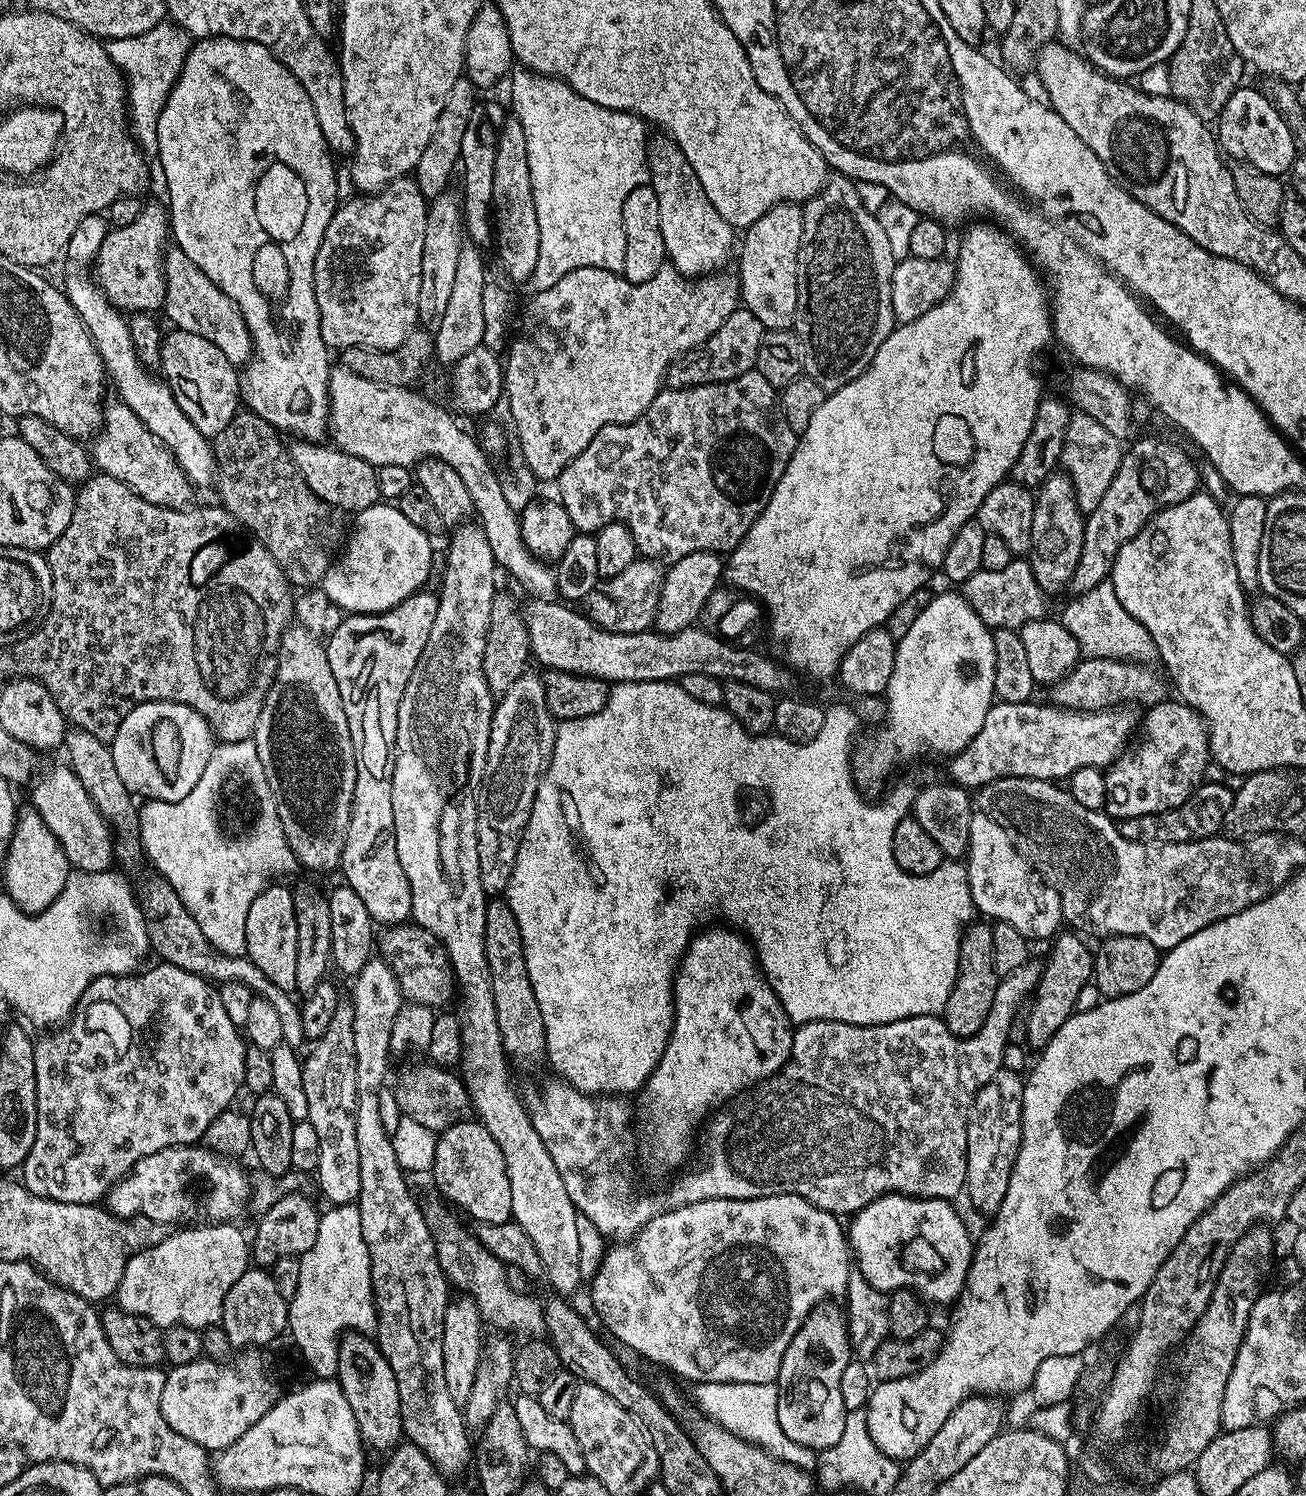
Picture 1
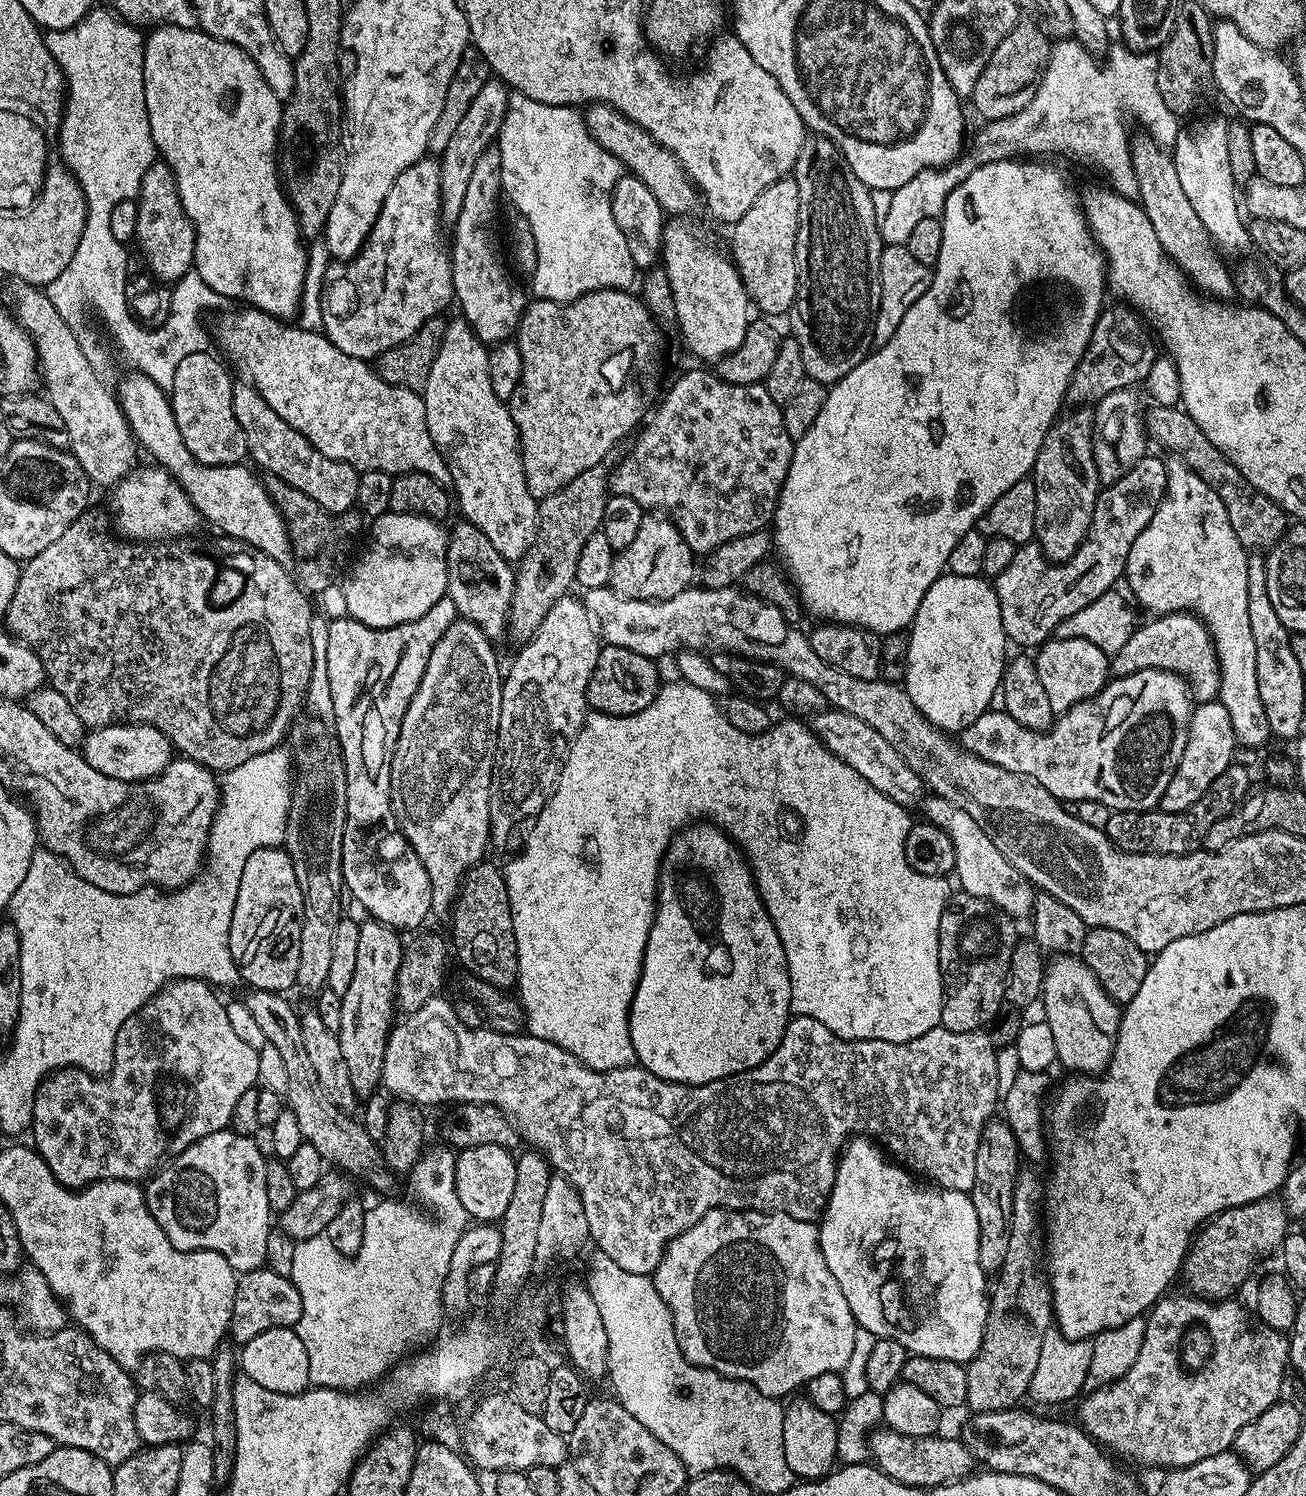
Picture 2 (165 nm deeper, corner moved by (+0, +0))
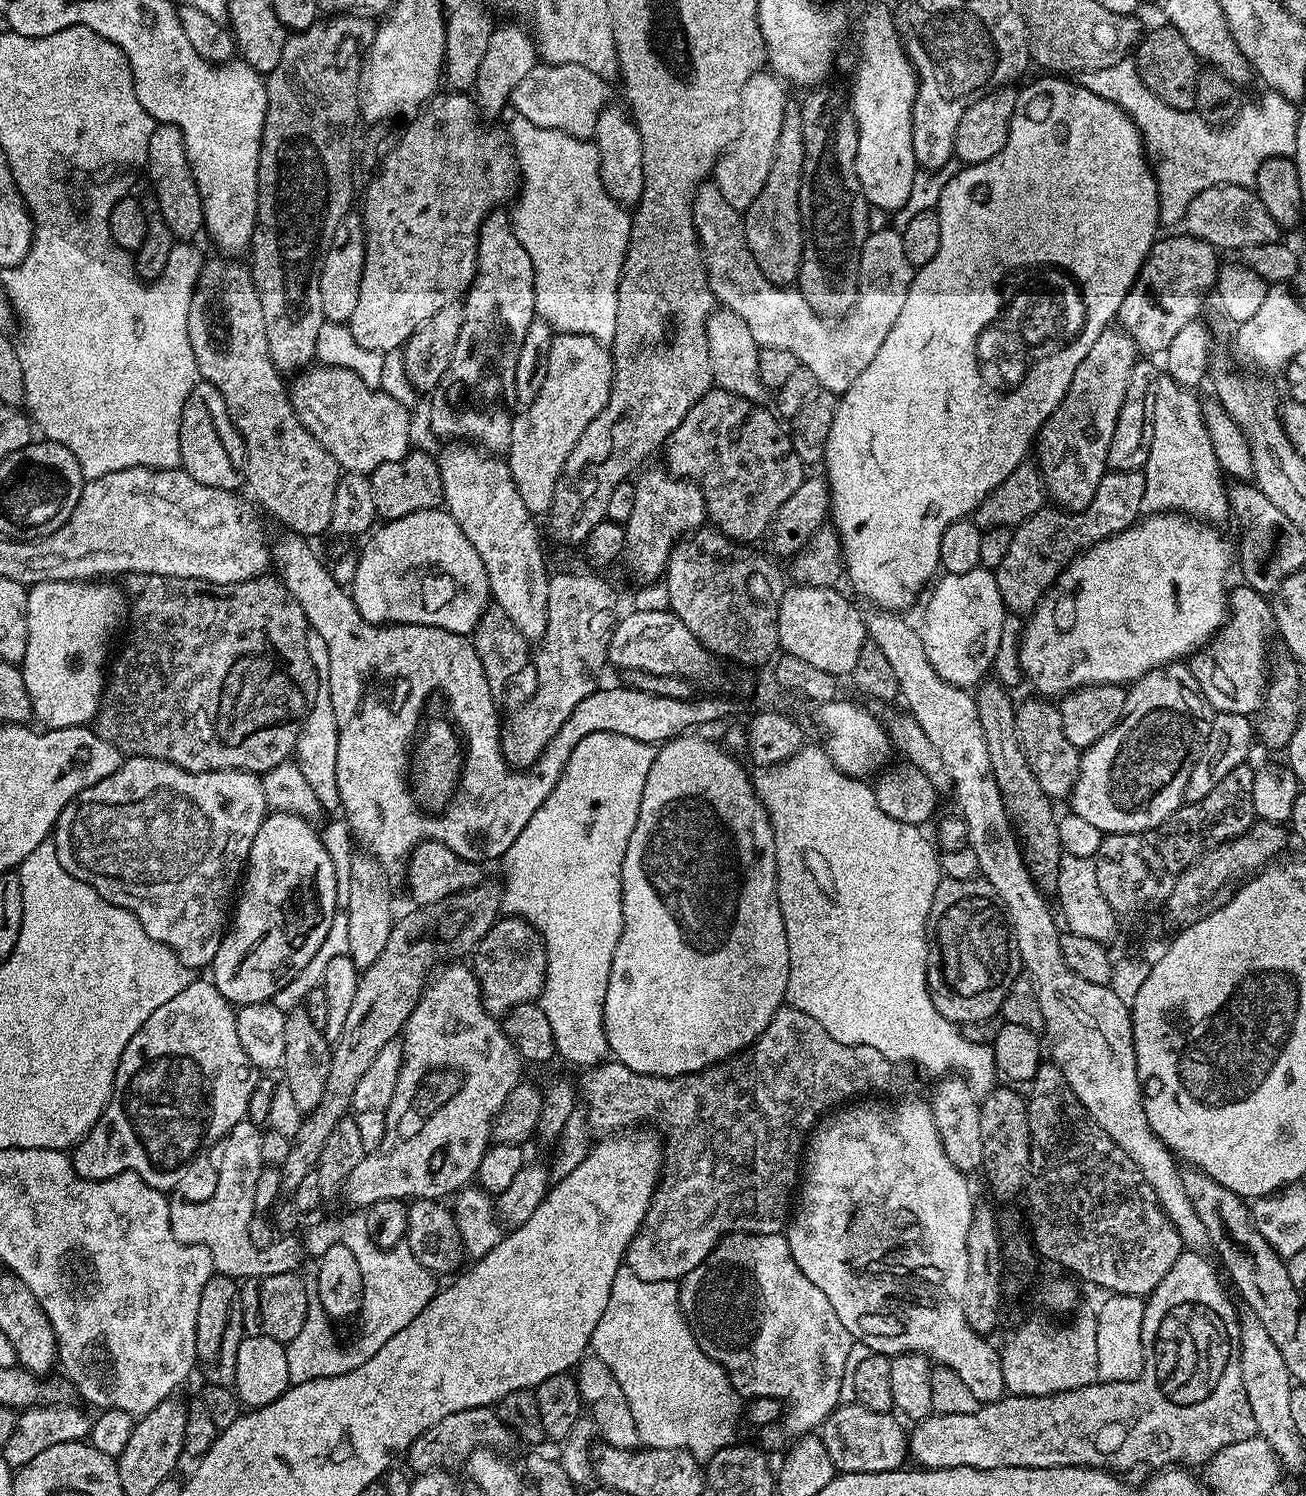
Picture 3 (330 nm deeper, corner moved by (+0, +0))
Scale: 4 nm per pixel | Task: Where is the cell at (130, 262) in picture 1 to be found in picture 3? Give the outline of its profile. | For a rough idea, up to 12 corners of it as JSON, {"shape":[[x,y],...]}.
{"shape":[[157,124],[146,176],[173,237],[204,228],[182,130]]}

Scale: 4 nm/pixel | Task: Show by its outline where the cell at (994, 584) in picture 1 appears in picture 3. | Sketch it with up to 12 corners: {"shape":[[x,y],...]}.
{"shape":[[1143,471],[1105,472],[1081,512],[1045,506],[994,569],[1009,613],[1142,516]]}

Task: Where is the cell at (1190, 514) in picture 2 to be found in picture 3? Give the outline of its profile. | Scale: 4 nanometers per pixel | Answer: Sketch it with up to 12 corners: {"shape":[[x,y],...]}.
{"shape":[[1156,379],[1142,513],[1230,516],[1204,404]]}

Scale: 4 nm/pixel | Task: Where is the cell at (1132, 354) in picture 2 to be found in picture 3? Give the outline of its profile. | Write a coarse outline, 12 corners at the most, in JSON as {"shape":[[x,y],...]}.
{"shape":[[1161,235],[1116,315],[1144,354],[1201,315],[1222,265]]}

